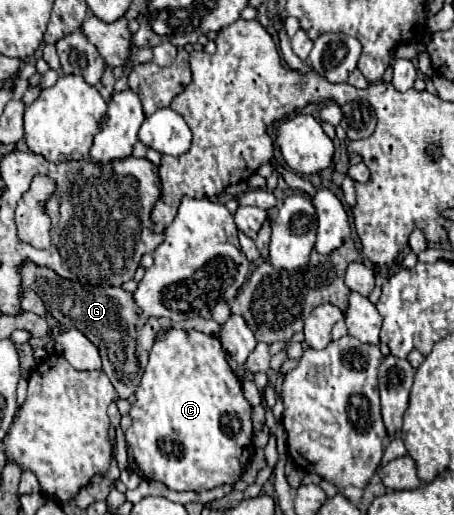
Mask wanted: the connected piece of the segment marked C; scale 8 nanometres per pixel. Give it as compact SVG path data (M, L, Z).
M167 328L165 338L153 344L135 398L129 412L133 424L125 432L125 438L145 478L157 480L177 492L205 492L221 484L233 484L241 478L253 448L249 446L253 438L251 404L243 396L239 378L227 364L217 336L199 330Z

